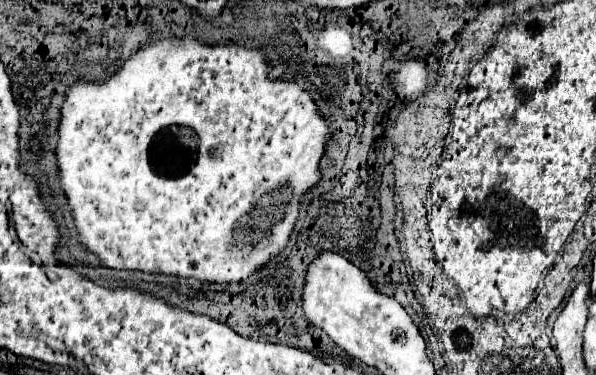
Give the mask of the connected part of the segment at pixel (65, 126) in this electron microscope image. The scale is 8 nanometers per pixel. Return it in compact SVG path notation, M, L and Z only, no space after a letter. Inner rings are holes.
M168 36L162 40L150 40L136 50L108 80L94 82L88 78L76 78L64 92L58 124L56 166L58 182L68 200L78 242L92 254L98 254L100 266L114 270L140 270L150 274L170 274L178 278L196 278L204 284L240 284L248 276L260 272L282 248L300 214L300 198L308 194L318 180L320 160L326 152L326 142L332 138L332 130L326 118L320 114L312 94L294 82L272 80L268 76L268 60L262 52L244 48L238 44L218 44L208 48L194 36ZM254 224L260 224L260 230Z

